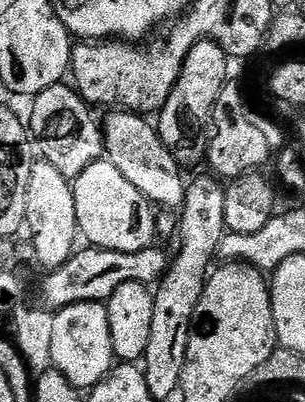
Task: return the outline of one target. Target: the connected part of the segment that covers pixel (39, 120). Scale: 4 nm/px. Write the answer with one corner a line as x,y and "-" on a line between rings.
62,82
32,97
33,109
27,116
27,127
35,141
40,159
51,162
63,178
70,182
79,178
91,162
105,156
105,134
99,120
93,117
94,109
86,104
76,87

